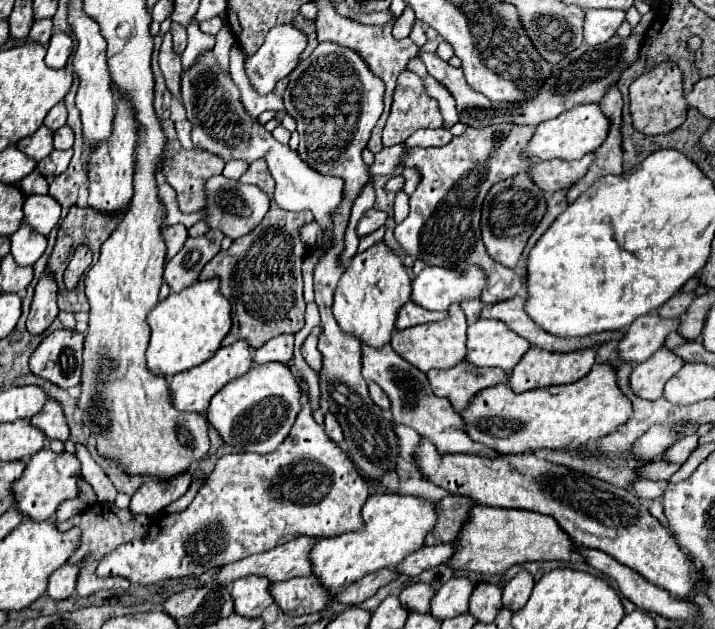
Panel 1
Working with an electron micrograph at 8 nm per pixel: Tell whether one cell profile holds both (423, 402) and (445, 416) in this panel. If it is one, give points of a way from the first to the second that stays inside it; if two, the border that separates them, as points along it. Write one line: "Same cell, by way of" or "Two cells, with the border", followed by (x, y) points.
Same cell, by way of (433, 409)

